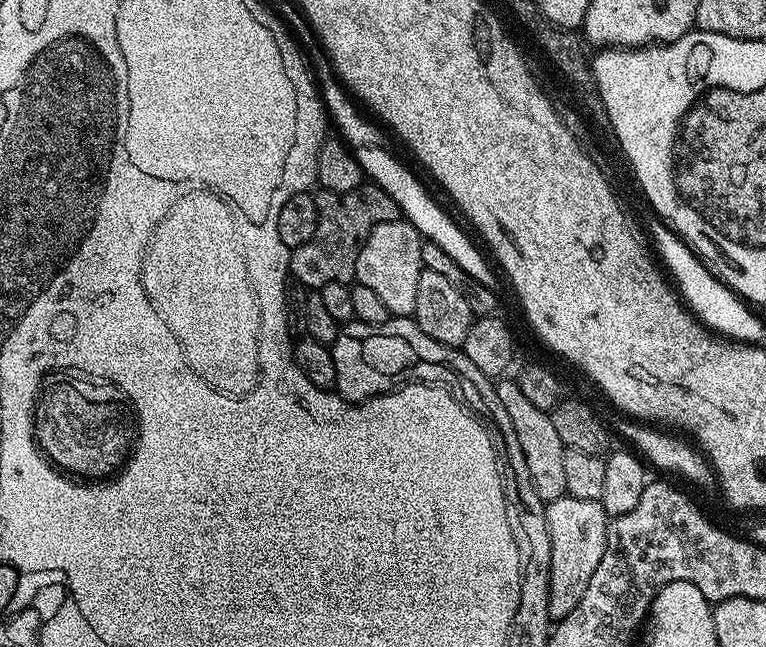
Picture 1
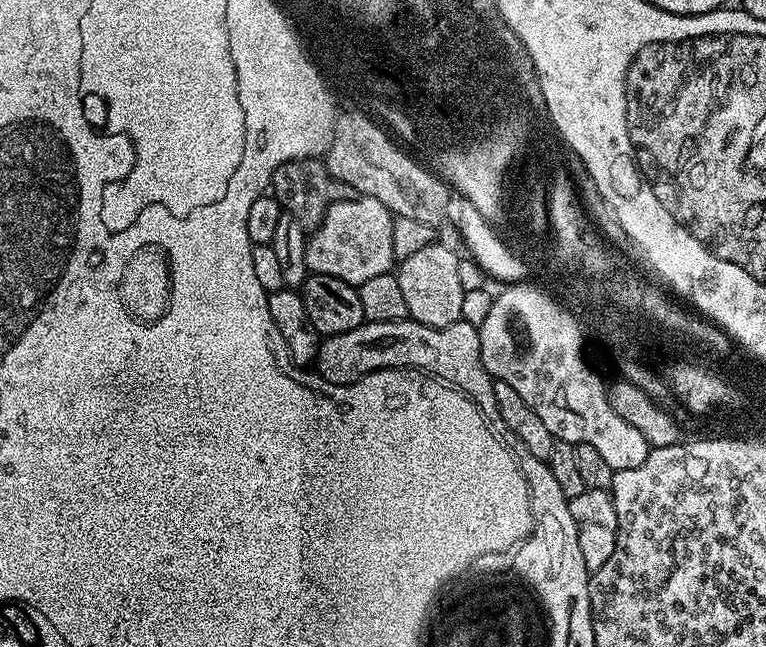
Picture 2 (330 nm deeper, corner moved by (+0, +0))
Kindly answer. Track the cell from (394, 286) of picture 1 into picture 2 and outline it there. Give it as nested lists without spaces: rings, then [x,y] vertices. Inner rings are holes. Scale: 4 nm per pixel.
[[[357,195],[355,200],[330,206],[322,222],[307,237],[306,266],[309,273],[326,274],[358,286],[369,278],[375,278],[377,274],[393,271],[397,263],[394,254],[393,219],[392,209],[375,195]]]

